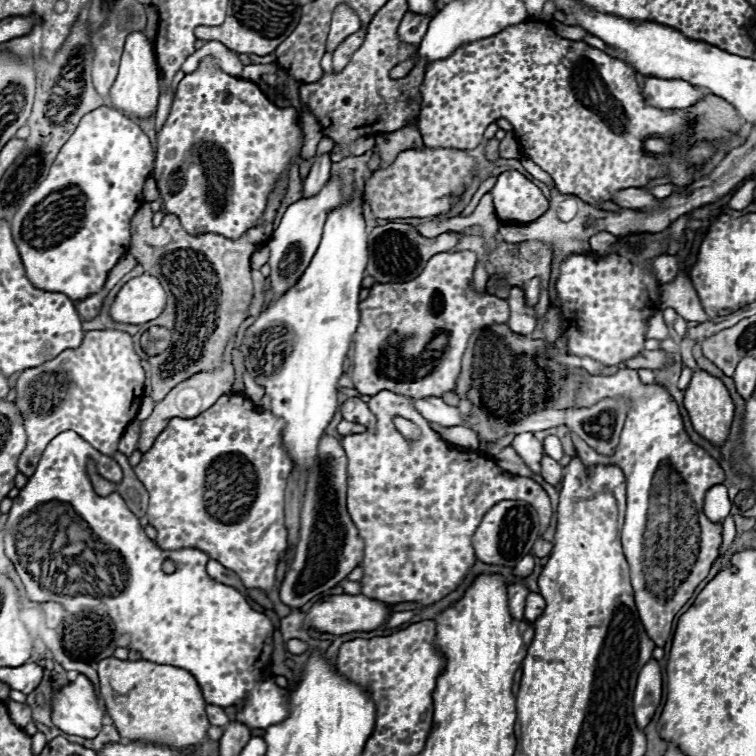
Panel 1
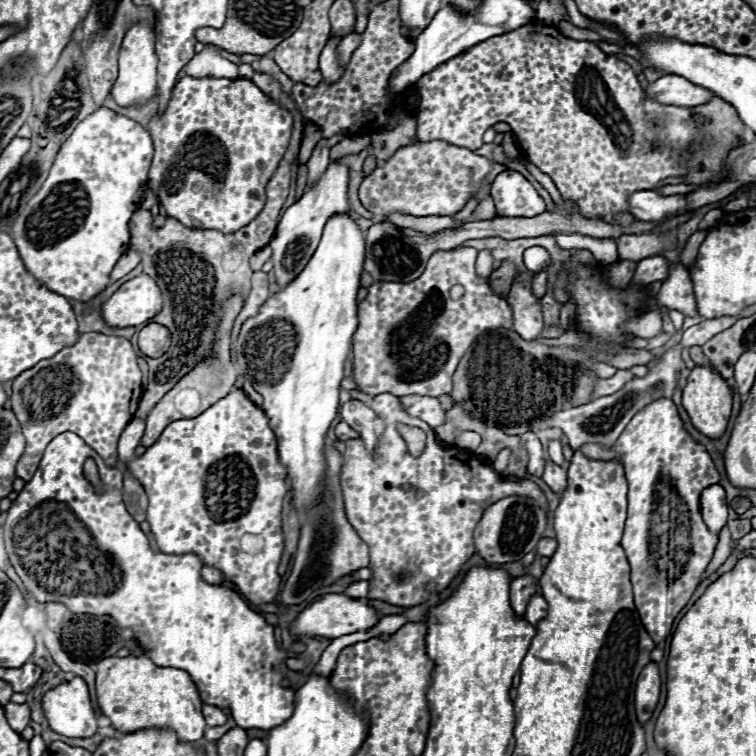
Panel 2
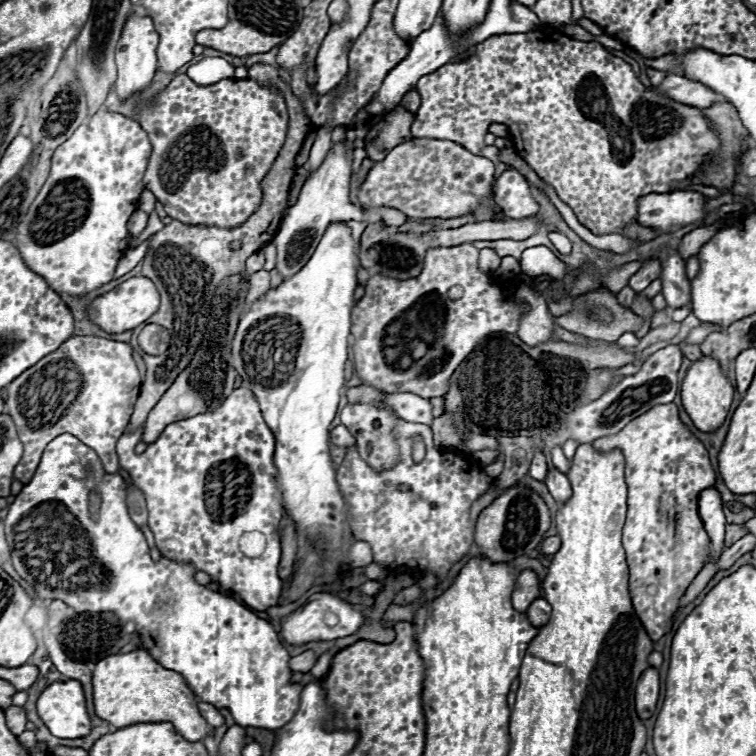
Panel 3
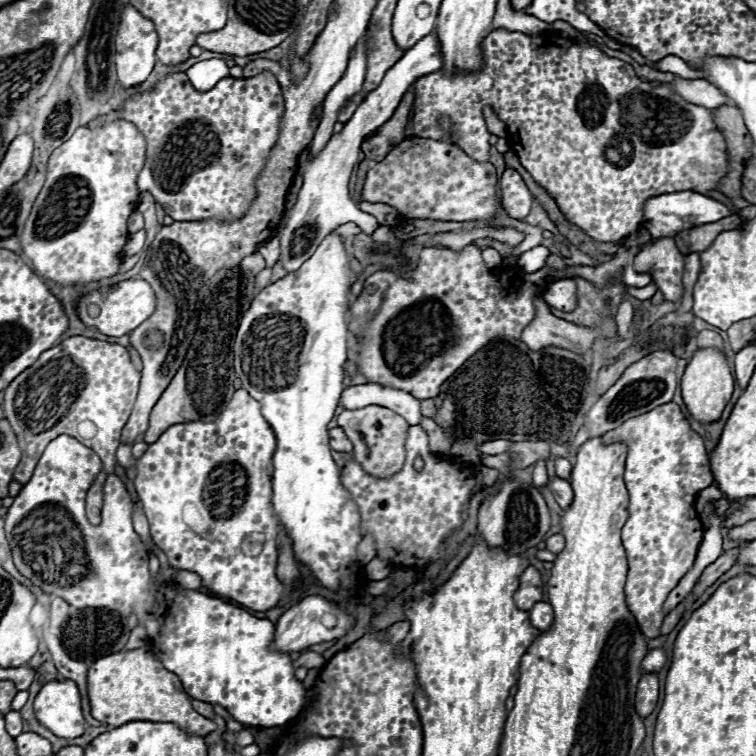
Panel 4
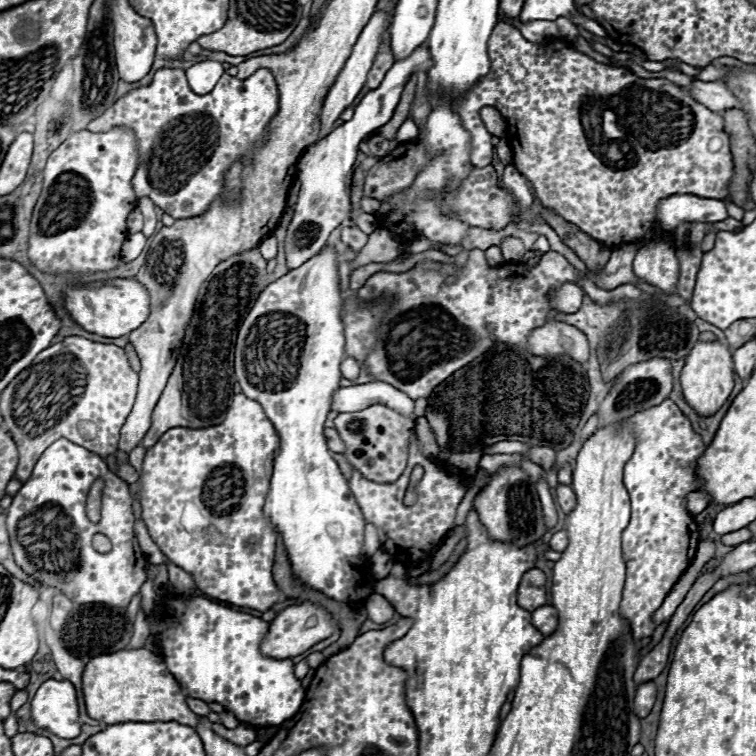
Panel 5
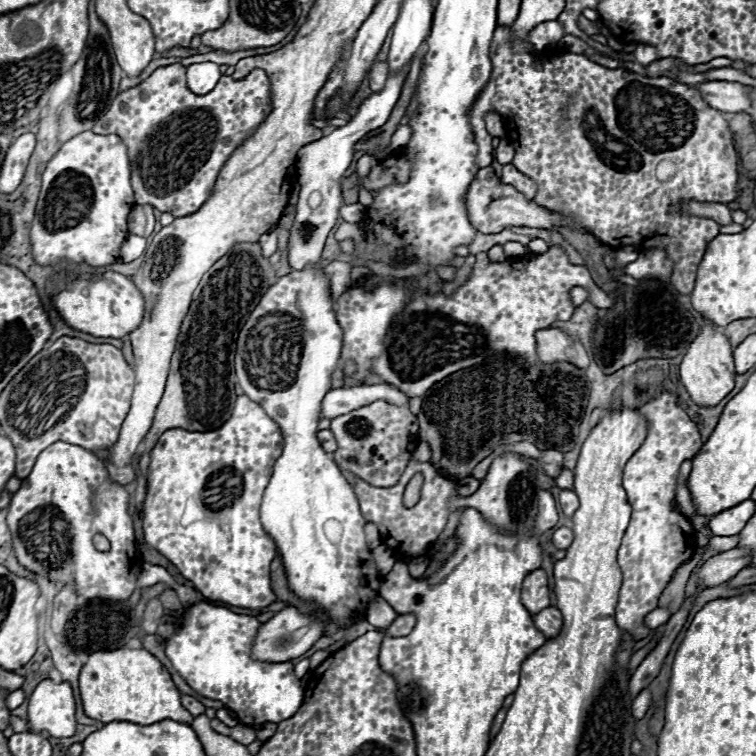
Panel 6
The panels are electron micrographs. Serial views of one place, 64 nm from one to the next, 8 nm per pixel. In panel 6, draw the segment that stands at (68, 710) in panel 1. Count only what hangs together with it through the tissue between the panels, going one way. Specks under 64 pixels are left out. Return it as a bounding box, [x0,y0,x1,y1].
[28,680,76,738]

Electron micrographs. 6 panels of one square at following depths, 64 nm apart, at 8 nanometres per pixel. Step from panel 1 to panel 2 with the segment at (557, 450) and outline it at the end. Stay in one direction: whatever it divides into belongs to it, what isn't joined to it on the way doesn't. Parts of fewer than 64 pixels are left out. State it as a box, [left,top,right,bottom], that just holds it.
[548,440,564,464]

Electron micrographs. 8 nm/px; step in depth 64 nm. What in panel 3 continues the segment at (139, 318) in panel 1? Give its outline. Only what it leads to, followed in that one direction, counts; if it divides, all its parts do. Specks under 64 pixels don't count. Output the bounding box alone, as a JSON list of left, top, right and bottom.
[88,276,160,334]

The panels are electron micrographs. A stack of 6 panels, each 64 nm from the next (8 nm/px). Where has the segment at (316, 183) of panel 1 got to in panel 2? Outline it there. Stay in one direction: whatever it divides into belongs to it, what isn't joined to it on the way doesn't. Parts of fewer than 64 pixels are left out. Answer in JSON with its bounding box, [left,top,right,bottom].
[308,140,330,188]

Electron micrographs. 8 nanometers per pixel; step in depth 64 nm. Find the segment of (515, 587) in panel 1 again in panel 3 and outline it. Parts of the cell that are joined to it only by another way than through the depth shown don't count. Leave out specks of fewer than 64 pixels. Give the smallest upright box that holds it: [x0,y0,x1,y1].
[512,570,540,612]

